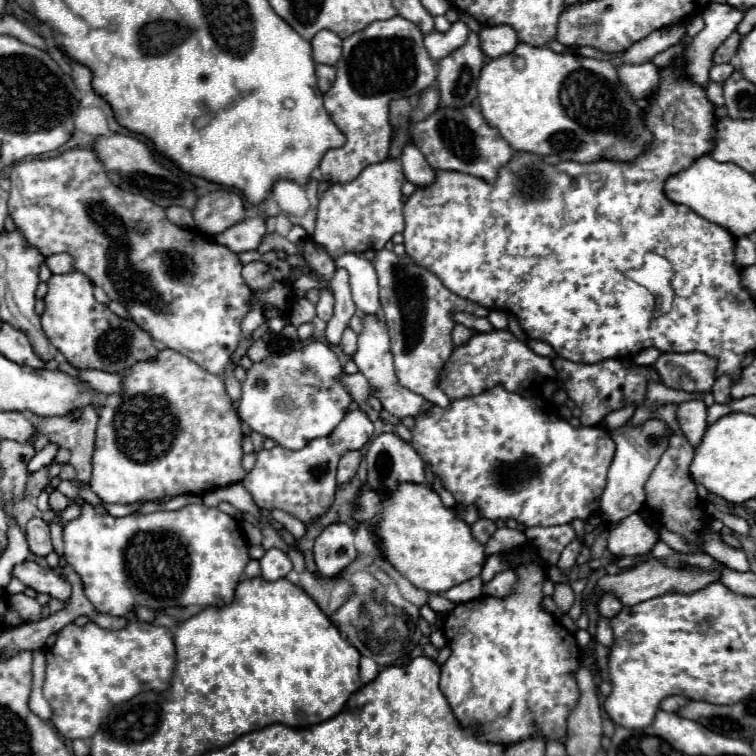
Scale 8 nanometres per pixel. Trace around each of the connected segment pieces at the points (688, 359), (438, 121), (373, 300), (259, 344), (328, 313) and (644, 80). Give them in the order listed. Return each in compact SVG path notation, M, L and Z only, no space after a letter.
M700 352L660 354L654 362L664 386L686 392L710 392L716 380L716 358Z
M466 106L462 110L438 108L430 118L418 122L410 130L412 144L426 156L434 170L454 170L472 174L486 182L496 182L498 170L510 162L514 150L500 136L498 130L486 124L476 106Z
M344 254L336 260L336 266L346 268L350 274L352 300L362 314L378 314L378 278L372 262L364 254Z
M256 340L250 350L248 350L248 358L252 362L262 362L264 358L268 358L272 352L270 352L270 346L264 342L264 340Z
M322 290L320 302L316 304L316 316L328 322L328 318L332 318L332 310L334 310L334 296L328 290Z
M652 62L644 64L622 64L618 66L620 82L626 86L626 90L636 98L650 98L656 94L660 84L660 68Z

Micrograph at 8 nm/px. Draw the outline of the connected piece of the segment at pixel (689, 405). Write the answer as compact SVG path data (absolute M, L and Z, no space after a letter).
M688 400L676 404L676 418L688 442L696 448L700 446L700 438L706 430L706 404L702 400Z

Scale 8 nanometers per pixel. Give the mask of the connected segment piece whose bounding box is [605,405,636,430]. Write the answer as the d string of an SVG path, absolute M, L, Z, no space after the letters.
M628 405L622 409L610 412L605 418L606 427L609 430L620 428L633 416L635 410L635 406Z

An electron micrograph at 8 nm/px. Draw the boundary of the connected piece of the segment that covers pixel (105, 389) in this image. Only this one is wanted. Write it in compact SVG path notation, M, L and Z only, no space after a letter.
M68 362L60 364L58 370L86 380L92 388L96 388L102 394L114 394L124 384L124 376L122 374L110 374L110 372L102 372L102 370L76 370Z

